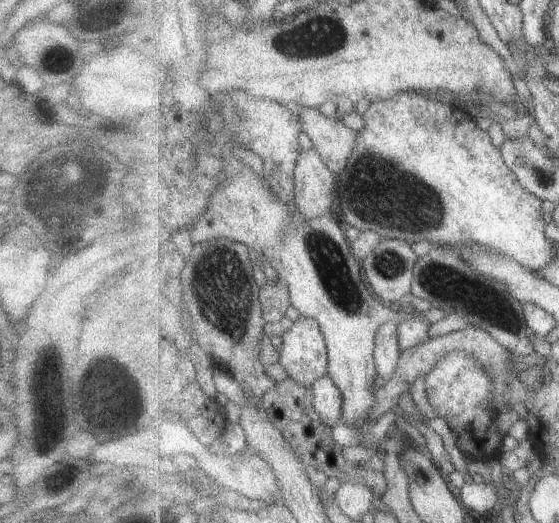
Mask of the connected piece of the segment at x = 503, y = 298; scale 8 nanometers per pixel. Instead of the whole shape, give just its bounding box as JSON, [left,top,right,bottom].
[412,245,536,356]

